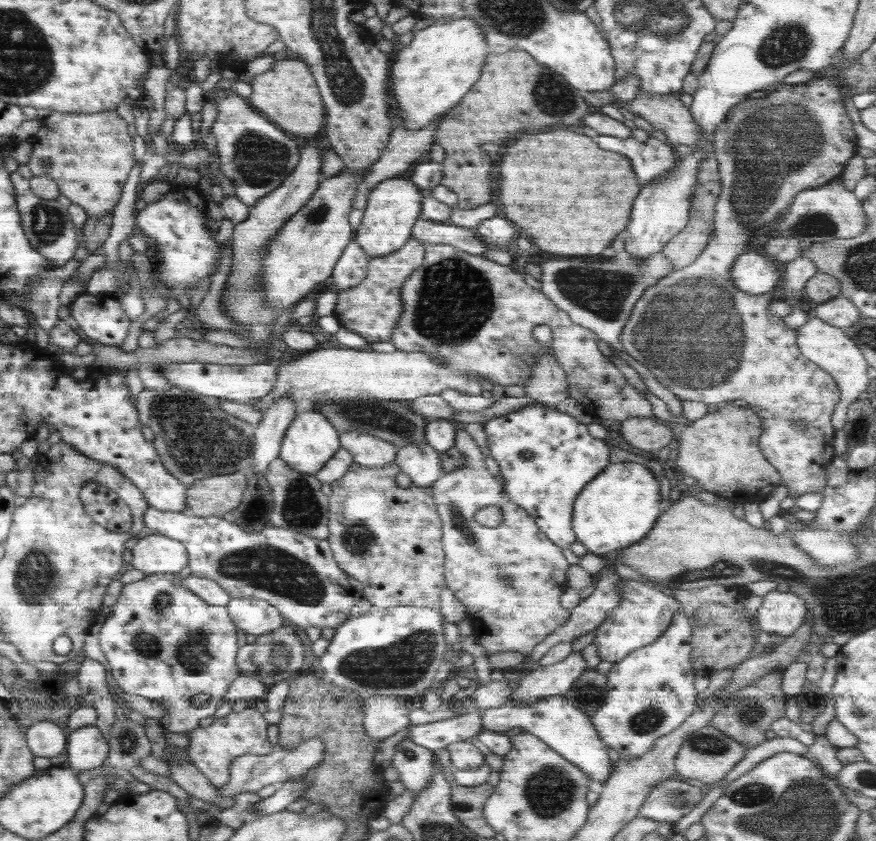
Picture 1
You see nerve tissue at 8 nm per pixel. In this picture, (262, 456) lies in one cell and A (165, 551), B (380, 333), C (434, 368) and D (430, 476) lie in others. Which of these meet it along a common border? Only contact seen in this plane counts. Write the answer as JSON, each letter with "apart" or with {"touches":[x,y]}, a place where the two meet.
{"A":"apart","B":"apart","C":{"touches":[284,395]},"D":"apart"}

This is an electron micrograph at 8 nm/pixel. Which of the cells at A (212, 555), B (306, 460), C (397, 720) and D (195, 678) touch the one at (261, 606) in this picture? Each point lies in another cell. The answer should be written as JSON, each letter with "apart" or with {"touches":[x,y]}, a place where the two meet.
{"A":{"touches":[265,601]},"B":"apart","C":"apart","D":{"touches":[229,616]}}

